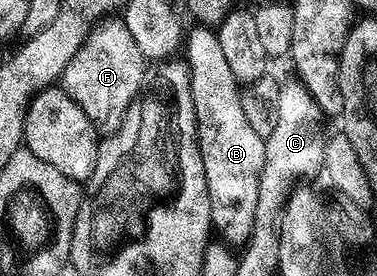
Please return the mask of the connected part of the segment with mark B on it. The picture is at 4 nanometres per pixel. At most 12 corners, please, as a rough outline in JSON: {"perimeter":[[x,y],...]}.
{"perimeter":[[211,28],[186,33],[212,228],[254,231],[265,138]]}

